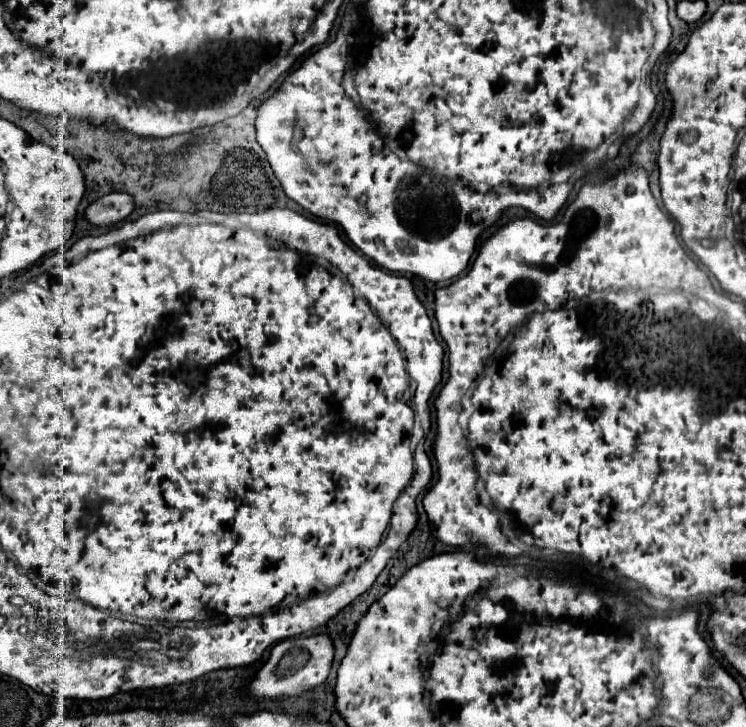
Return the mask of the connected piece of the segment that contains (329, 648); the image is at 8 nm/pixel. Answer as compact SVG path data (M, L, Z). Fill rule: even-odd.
M309 635L309 637L295 637L279 641L269 661L257 671L255 679L249 683L249 693L255 697L279 697L279 695L301 695L307 689L321 685L331 669L331 661L335 657L335 645L331 635Z

